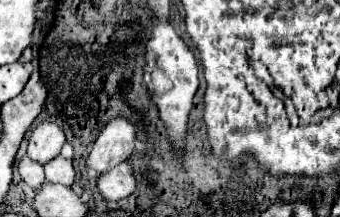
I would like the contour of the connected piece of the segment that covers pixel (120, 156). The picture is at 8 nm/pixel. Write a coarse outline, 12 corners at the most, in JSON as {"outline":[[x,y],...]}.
{"outline":[[112,119],[88,157],[92,173],[106,173],[134,151],[136,125]]}

